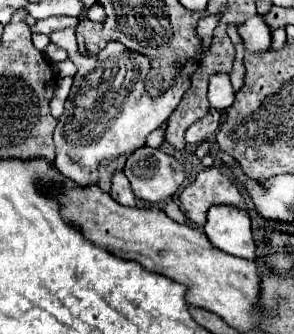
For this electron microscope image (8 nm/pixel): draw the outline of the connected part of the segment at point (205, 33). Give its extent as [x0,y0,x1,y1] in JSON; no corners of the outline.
[196,16,220,50]

